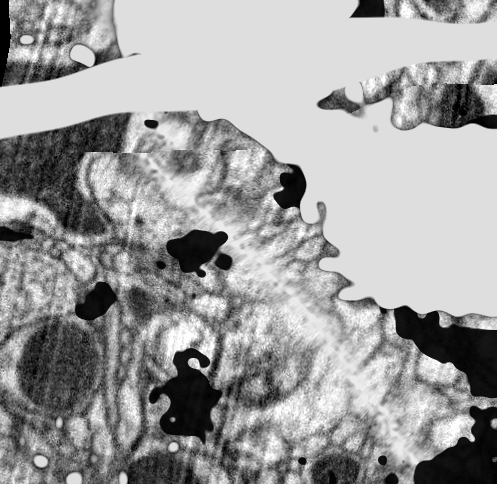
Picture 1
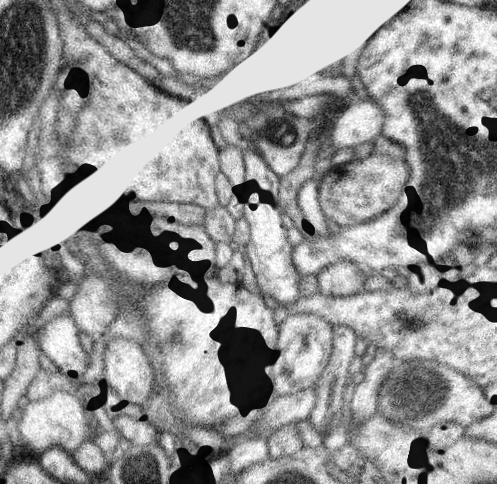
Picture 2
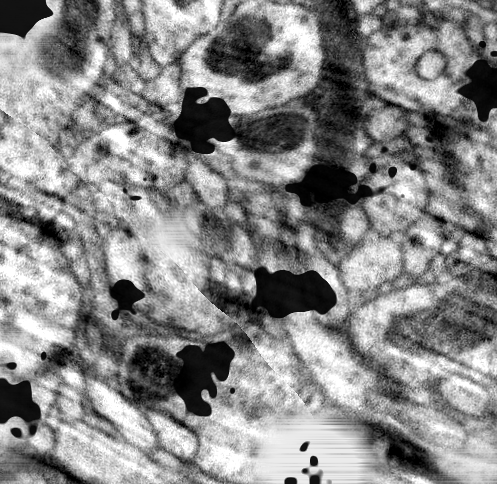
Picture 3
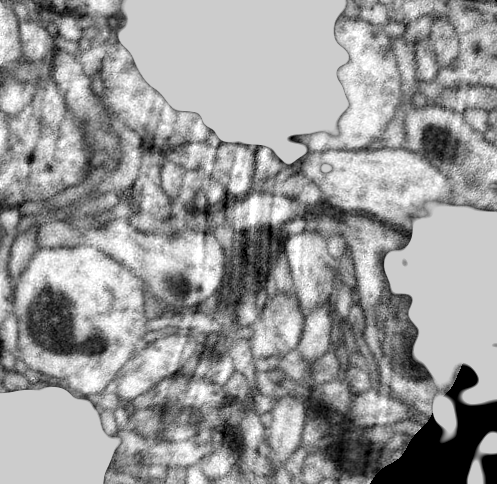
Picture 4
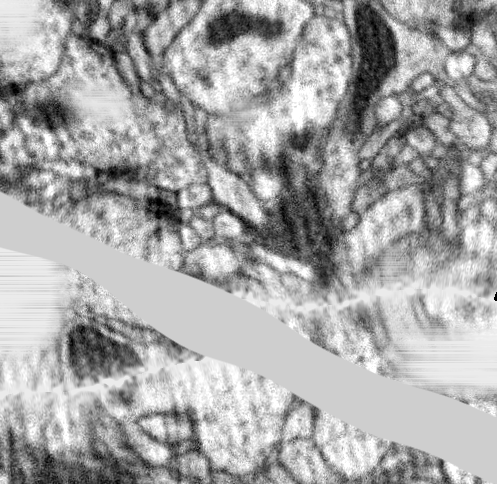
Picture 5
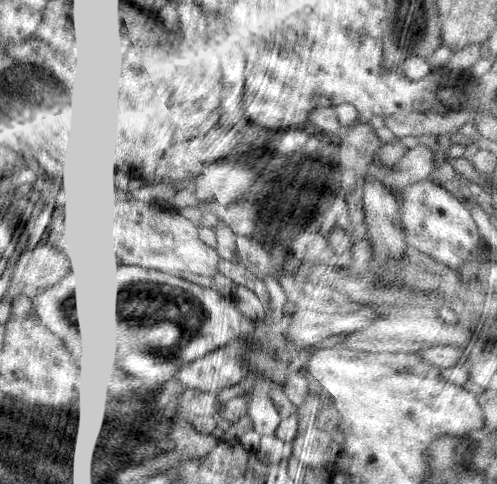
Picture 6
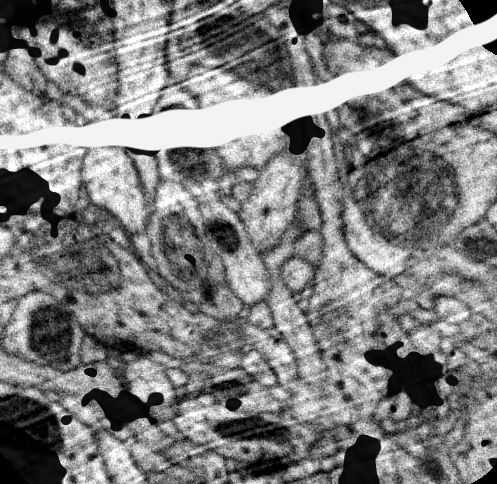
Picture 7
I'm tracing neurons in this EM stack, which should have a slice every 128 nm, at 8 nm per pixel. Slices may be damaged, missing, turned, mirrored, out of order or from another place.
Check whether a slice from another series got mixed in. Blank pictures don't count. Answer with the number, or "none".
7

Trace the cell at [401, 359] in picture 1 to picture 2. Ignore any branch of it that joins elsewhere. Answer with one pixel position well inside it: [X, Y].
[125, 369]

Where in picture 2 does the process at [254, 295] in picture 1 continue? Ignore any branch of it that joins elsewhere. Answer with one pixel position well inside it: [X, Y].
[268, 255]

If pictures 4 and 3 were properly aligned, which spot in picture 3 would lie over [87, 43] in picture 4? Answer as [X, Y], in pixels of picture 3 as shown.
[81, 235]

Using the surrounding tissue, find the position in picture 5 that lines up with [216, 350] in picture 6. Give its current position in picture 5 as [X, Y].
[190, 404]

